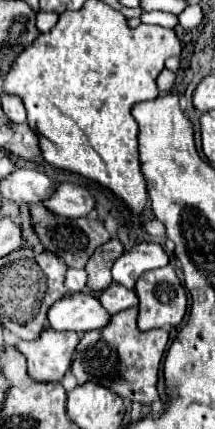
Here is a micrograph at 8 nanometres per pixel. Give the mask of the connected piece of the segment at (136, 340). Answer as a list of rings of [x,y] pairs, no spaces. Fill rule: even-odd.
[[[131,307],[127,311],[119,311],[111,315],[109,323],[103,329],[87,331],[79,347],[75,349],[75,357],[71,363],[71,373],[75,375],[77,383],[95,381],[103,387],[109,387],[111,391],[119,393],[123,399],[139,401],[143,405],[151,405],[155,399],[159,399],[157,393],[157,371],[161,357],[167,349],[169,333],[165,329],[151,329],[147,333],[137,329],[137,307]],[[99,355],[99,367],[93,369],[93,361]]]

